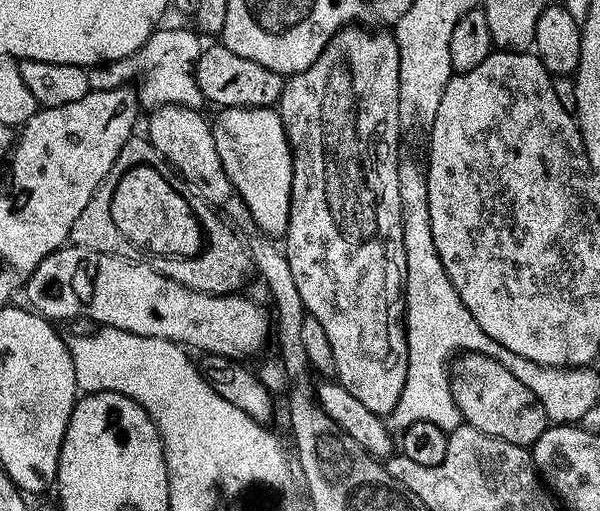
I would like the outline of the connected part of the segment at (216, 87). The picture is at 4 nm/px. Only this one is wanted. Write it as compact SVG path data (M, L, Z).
M216 43L209 49L208 46L201 48L200 58L196 61L196 82L205 102L213 101L216 107L233 109L275 106L284 90L285 78L270 71L270 67L254 63L254 59L242 59L242 55L234 55L234 51L230 51L222 43Z

